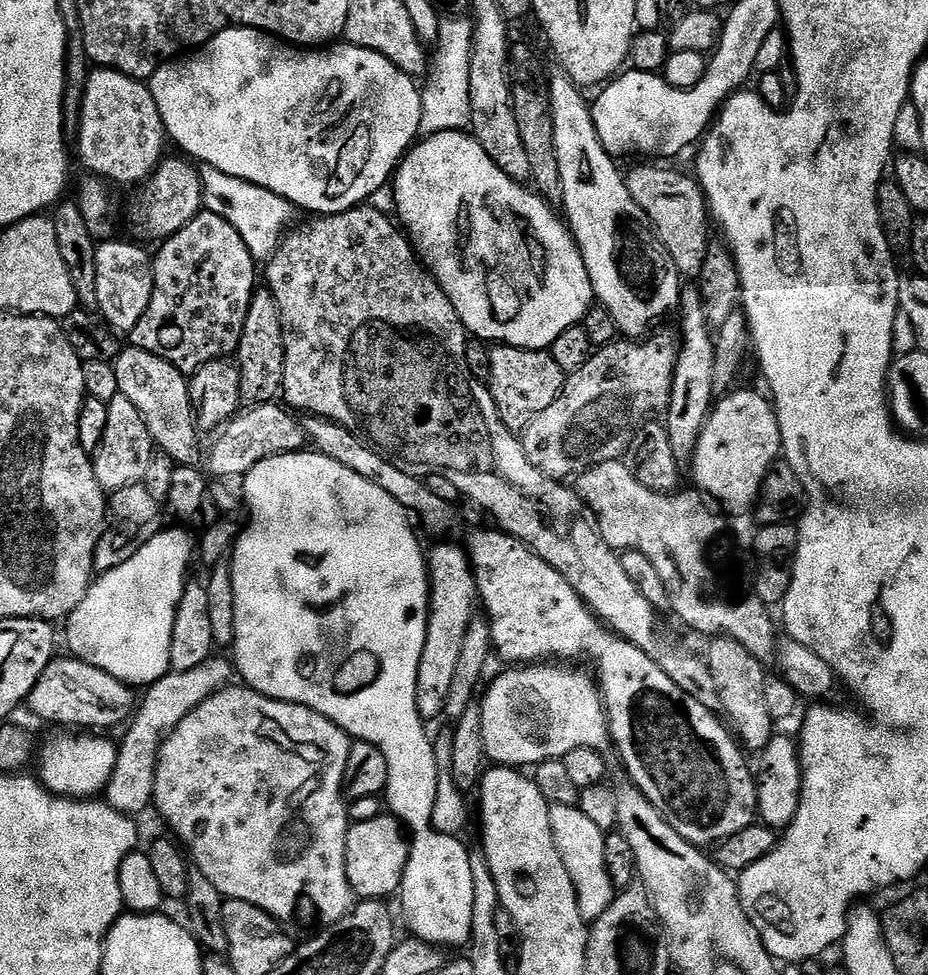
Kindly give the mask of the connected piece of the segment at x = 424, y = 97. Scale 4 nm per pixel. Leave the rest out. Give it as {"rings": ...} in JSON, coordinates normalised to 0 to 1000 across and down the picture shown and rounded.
{"rings":[[[502,16],[477,19],[473,39],[468,43],[466,69],[459,88],[454,91],[452,138],[460,142],[470,136],[499,134],[508,128],[506,113],[506,55],[510,49],[512,24]]]}

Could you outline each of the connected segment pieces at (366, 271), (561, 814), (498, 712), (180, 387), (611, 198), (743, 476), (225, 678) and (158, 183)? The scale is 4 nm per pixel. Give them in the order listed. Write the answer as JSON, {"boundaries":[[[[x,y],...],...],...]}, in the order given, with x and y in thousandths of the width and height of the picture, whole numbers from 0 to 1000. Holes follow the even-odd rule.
{"boundaries":[[[[387,211],[373,214],[369,218],[346,221],[344,224],[333,225],[336,226],[333,230],[328,230],[324,234],[316,233],[288,268],[289,288],[287,288],[287,294],[293,301],[302,323],[302,333],[306,335],[308,384],[304,399],[305,413],[320,424],[328,423],[327,425],[332,427],[346,427],[377,441],[383,447],[404,459],[409,467],[417,468],[421,476],[429,478],[429,482],[438,482],[438,486],[454,490],[461,487],[476,487],[485,494],[489,494],[497,510],[505,509],[519,524],[530,528],[531,535],[529,534],[529,536],[538,545],[545,546],[548,550],[555,550],[556,553],[568,558],[574,566],[581,568],[589,578],[597,581],[597,585],[601,585],[601,589],[606,589],[606,593],[610,597],[614,597],[614,601],[619,601],[619,605],[628,613],[630,621],[637,624],[639,629],[658,647],[663,648],[667,655],[678,656],[680,661],[688,663],[688,667],[695,669],[711,684],[713,691],[721,693],[734,708],[752,716],[752,720],[756,720],[756,724],[761,724],[765,729],[775,731],[778,727],[778,716],[774,716],[774,708],[769,704],[769,691],[765,691],[762,680],[755,674],[753,677],[752,674],[745,673],[737,665],[727,665],[722,657],[711,653],[711,644],[707,641],[707,635],[709,635],[707,625],[700,622],[700,617],[696,617],[696,613],[692,613],[692,605],[679,595],[678,590],[671,585],[666,566],[655,560],[645,551],[640,539],[625,529],[620,504],[611,495],[594,492],[592,488],[584,486],[584,482],[580,482],[580,478],[575,478],[575,474],[571,474],[561,448],[550,442],[541,433],[530,407],[530,399],[523,391],[511,388],[506,384],[506,379],[502,375],[502,355],[506,348],[504,337],[494,326],[494,318],[489,318],[489,314],[485,310],[485,306],[481,306],[476,293],[472,293],[472,289],[464,279],[454,271],[453,264],[448,262],[448,255],[444,252],[444,247],[428,233],[425,226],[425,231],[422,231],[421,225],[423,226],[421,221],[407,216],[404,211]]],[[[623,827],[593,828],[593,851],[597,855],[597,864],[601,868],[601,876],[610,888],[610,896],[614,896],[614,905],[619,905],[619,913],[623,921],[623,933],[631,946],[643,944],[657,929],[662,912],[657,905],[657,896],[653,892],[653,872],[651,871],[652,854],[627,835]]],[[[579,679],[548,684],[540,693],[525,703],[524,711],[516,719],[519,728],[519,761],[522,774],[531,785],[557,790],[583,784],[586,779],[602,779],[614,773],[616,767],[636,765],[648,769],[657,763],[655,732],[651,728],[651,716],[641,696],[638,697],[621,683],[605,683],[599,679]]],[[[135,356],[123,371],[127,384],[129,404],[144,414],[152,426],[157,441],[164,446],[167,458],[178,464],[191,477],[203,478],[216,464],[211,452],[213,440],[211,428],[207,426],[207,413],[203,403],[199,383],[193,382],[186,373],[162,363],[152,357]]],[[[600,76],[599,79],[594,79],[591,108],[595,111],[595,136],[597,154],[601,158],[601,178],[606,178],[606,217],[625,253],[641,307],[651,312],[657,322],[662,322],[665,337],[673,346],[694,347],[699,344],[698,335],[706,328],[713,327],[719,320],[727,321],[733,316],[735,284],[726,273],[726,265],[722,265],[718,252],[713,252],[713,248],[707,243],[692,211],[688,211],[688,207],[679,203],[673,177],[664,173],[665,165],[649,150],[644,133],[640,133],[635,104],[629,104],[625,94],[628,93],[612,78]]],[[[786,401],[770,411],[750,454],[750,466],[744,476],[747,486],[750,487],[749,499],[764,514],[773,513],[784,525],[802,525],[805,521],[807,524],[814,518],[823,497],[823,491],[842,471],[845,457],[833,411],[822,401],[821,403],[793,401]]],[[[241,671],[228,672],[224,680],[209,683],[209,687],[199,689],[178,688],[170,699],[158,703],[155,719],[150,719],[140,742],[134,760],[128,760],[125,769],[125,785],[119,794],[116,805],[110,813],[111,824],[117,825],[123,831],[134,837],[151,839],[158,829],[165,828],[166,798],[168,797],[168,775],[177,763],[180,752],[205,732],[222,716],[230,714],[238,706],[249,703],[252,697],[252,681]],[[251,693],[251,697],[250,697]]],[[[178,163],[172,171],[145,194],[147,202],[142,205],[142,238],[152,247],[168,246],[176,248],[186,242],[200,228],[208,226],[220,213],[220,186],[206,172],[202,163]]]]}

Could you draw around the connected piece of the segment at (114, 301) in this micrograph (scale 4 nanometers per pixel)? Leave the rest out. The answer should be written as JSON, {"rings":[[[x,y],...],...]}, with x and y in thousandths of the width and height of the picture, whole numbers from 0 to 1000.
{"rings":[[[125,244],[120,248],[109,249],[103,255],[103,264],[106,265],[106,320],[129,343],[141,342],[142,336],[149,334],[153,322],[157,322],[157,314],[162,314],[164,294],[166,293],[164,263],[161,259],[155,259],[150,254],[150,252],[152,253],[150,249],[147,250],[133,250],[128,244]]]}

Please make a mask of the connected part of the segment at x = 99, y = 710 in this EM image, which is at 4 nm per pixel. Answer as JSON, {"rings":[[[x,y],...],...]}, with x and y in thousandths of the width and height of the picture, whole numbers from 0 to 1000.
{"rings":[[[57,675],[52,680],[41,699],[30,710],[28,726],[41,737],[52,743],[66,743],[69,749],[112,749],[108,747],[133,744],[143,733],[143,707],[139,703],[100,681],[81,675],[65,676]]]}

